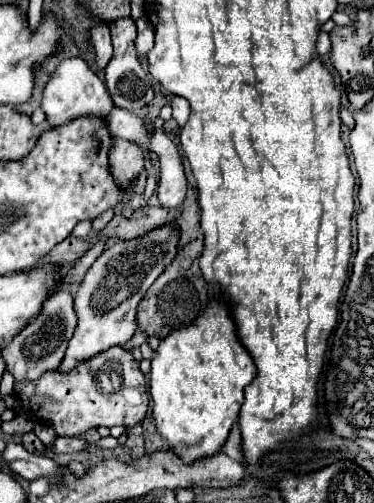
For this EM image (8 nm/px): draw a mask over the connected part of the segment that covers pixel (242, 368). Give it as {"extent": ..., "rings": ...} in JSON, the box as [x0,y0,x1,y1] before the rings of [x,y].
{"extent":[149,297,255,461],"rings":[[[225,297],[207,301],[207,307],[189,327],[175,329],[175,333],[171,331],[169,337],[161,339],[159,347],[153,351],[153,357],[149,361],[149,387],[155,403],[153,415],[157,421],[157,431],[169,441],[171,449],[177,449],[181,457],[185,457],[185,461],[209,457],[223,447],[231,425],[235,423],[243,405],[243,389],[255,377],[255,363],[249,351],[243,347],[233,323],[235,321],[231,317],[229,305],[225,303]]]}

